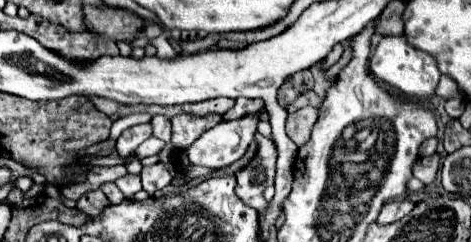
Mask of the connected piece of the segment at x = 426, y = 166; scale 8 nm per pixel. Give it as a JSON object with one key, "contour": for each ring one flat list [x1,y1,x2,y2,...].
{"contour":[[435,152,433,156,419,158,419,162,415,162,413,176,415,176,415,178,419,178,421,182,425,182,425,184,433,184,433,182,435,182,435,178,437,178,439,166,441,166,441,156,439,156,437,152]]}

